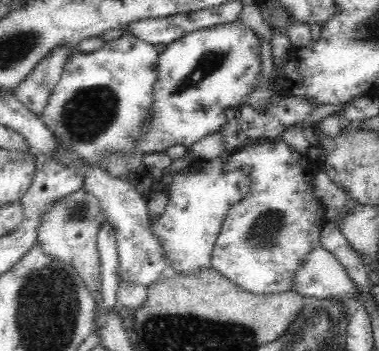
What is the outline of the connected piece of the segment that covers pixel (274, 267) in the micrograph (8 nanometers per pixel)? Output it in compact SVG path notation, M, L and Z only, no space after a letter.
M277 140L232 152L224 157L222 163L225 170L241 169L249 173L251 184L247 195L227 209L211 253L211 268L251 294L291 292L295 271L305 257L320 246L320 233L327 221L321 200L313 190L314 169L310 167L307 155Z

